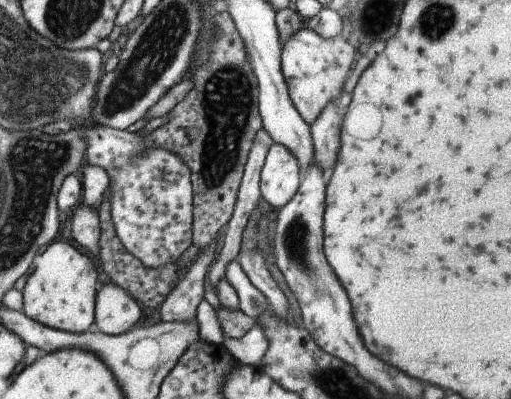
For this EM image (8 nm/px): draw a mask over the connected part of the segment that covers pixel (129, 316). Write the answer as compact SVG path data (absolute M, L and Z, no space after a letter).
M113 283L103 285L94 300L94 323L100 333L109 336L125 334L141 318L139 304Z

